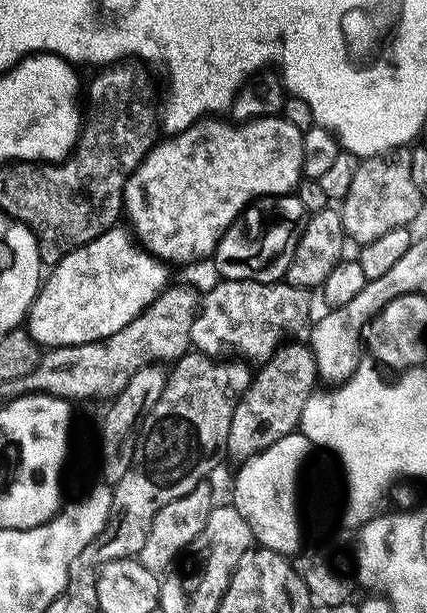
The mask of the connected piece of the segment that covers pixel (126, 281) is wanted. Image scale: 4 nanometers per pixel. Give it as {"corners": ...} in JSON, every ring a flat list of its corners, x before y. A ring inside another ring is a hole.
{"corners":[[123,228,105,231,77,251,69,251,46,274,25,322,27,332,41,347,60,349,117,335,168,288,168,266,144,248,130,228]]}

